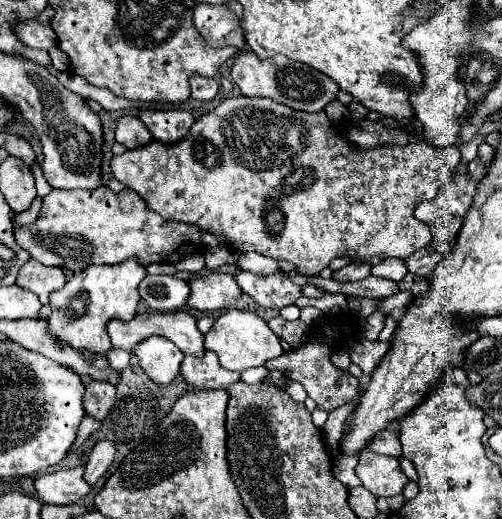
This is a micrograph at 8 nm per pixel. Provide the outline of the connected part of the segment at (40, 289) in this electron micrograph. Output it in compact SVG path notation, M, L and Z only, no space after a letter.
M36 260L26 262L20 268L18 278L16 278L16 284L20 288L32 290L40 298L42 304L46 304L50 292L62 288L64 282L66 282L66 276L64 276L62 268L50 268L50 266L36 262Z

